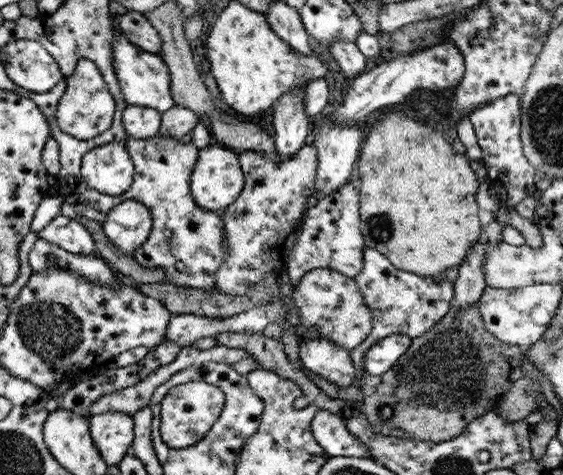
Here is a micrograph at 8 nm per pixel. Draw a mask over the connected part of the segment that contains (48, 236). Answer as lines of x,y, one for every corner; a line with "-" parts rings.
62,214
38,231
38,237
75,254
92,255
96,251
91,233
81,223

